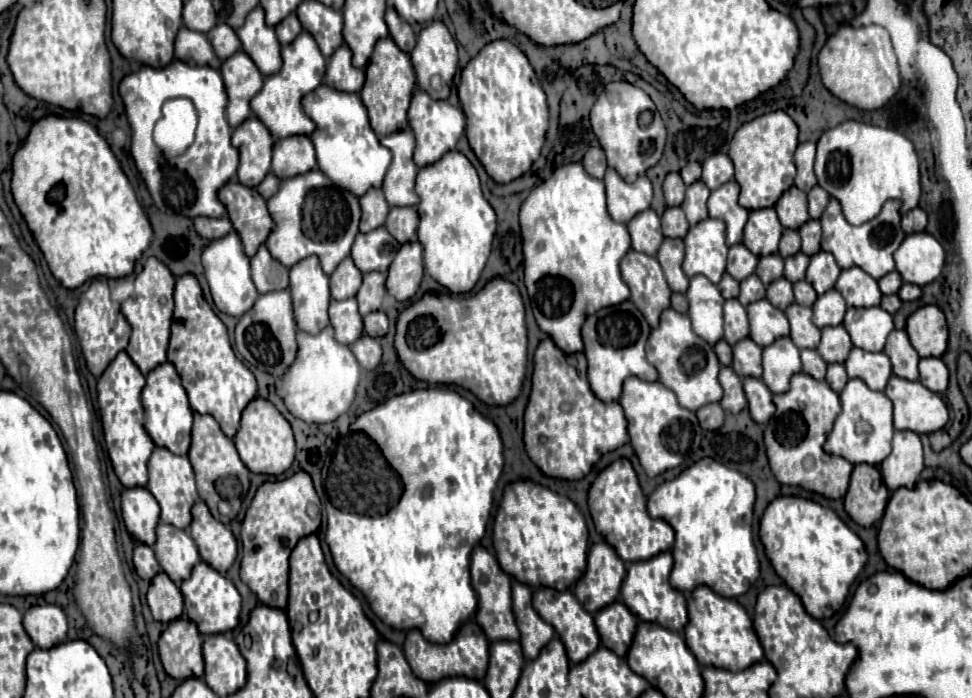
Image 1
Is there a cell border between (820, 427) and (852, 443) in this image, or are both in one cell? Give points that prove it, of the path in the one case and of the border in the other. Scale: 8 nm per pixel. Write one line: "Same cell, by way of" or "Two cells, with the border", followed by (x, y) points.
Two cells, with the border (838, 414), (834, 427), (830, 434), (828, 434), (827, 442), (823, 447), (830, 454), (842, 456), (842, 458), (845, 458), (850, 463)

